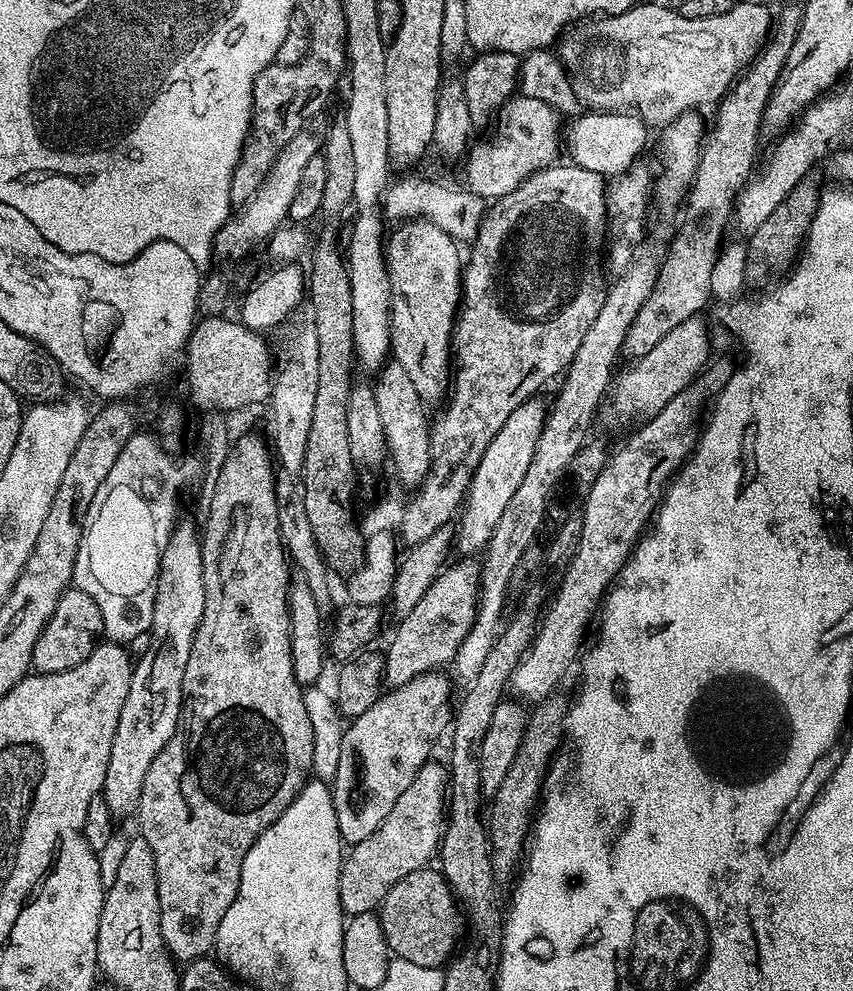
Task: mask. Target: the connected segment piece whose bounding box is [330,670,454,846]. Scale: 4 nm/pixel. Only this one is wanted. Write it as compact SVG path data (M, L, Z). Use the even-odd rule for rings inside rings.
M440 670L427 672L391 694L381 695L370 710L345 727L338 770L330 784L345 845L361 843L383 825L398 798L430 760L436 739L449 731L454 720L452 684L444 674Z

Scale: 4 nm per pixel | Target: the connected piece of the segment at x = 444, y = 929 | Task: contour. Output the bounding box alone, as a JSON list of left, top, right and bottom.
[378,866,466,969]

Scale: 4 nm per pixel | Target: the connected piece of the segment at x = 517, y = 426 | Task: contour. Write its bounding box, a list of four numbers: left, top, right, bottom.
[454,395,546,553]

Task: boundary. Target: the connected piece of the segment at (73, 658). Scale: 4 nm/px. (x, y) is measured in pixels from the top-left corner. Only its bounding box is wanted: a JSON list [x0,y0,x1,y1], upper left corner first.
[32,587,103,674]

